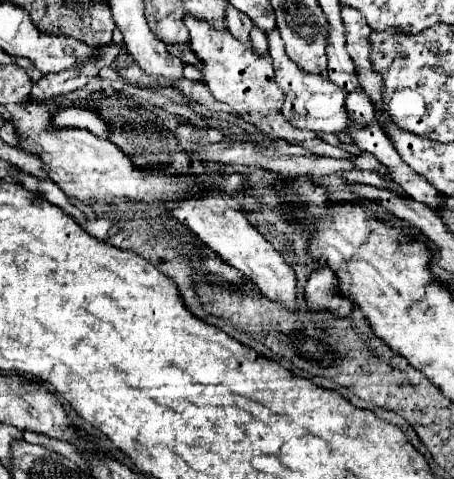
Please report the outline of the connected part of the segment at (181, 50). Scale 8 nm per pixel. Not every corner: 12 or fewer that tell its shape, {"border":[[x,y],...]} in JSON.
{"border":[[171,47],[185,65],[199,69],[199,59],[189,47]]}

